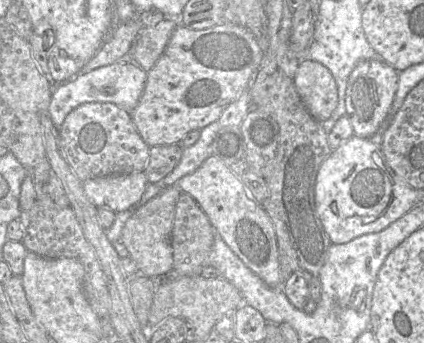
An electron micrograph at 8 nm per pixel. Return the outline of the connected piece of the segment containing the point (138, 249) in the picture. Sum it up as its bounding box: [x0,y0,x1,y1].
[121,184,181,278]

